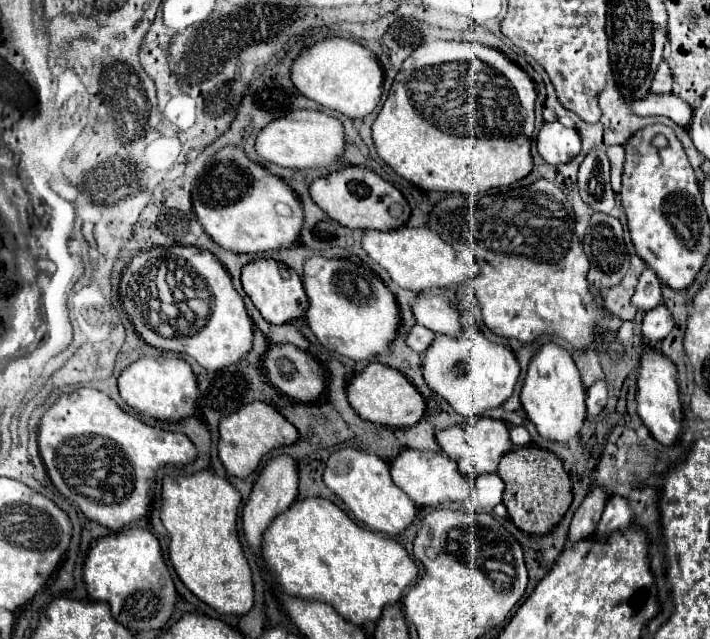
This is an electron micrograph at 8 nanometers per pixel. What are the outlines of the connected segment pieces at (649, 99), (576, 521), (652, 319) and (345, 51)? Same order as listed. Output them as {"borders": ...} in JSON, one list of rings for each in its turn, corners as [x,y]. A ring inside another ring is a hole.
{"borders":[[[[649,93],[645,99],[631,101],[629,105],[637,115],[663,115],[663,117],[669,117],[671,121],[675,121],[683,129],[687,129],[691,125],[693,107],[687,101],[683,101],[671,93],[669,95]]],[[[595,487],[585,495],[583,503],[579,505],[579,509],[573,515],[567,545],[573,545],[573,543],[585,539],[587,535],[593,535],[593,531],[597,529],[597,523],[601,519],[601,513],[605,509],[605,503],[607,503],[607,491],[603,491],[603,487]]],[[[665,305],[655,307],[643,317],[643,337],[647,341],[663,341],[673,329],[673,317]]],[[[329,37],[309,49],[303,49],[293,63],[291,81],[299,87],[299,91],[303,91],[305,97],[351,119],[369,115],[377,107],[383,91],[383,71],[375,55],[363,45],[343,37]]]]}

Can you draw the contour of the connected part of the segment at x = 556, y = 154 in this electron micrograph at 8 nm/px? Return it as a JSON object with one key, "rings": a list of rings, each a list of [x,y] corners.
{"rings":[[[553,121],[553,123],[545,123],[543,129],[539,131],[537,149],[541,157],[551,165],[569,163],[573,157],[579,155],[581,139],[575,129],[569,129],[559,121]]]}

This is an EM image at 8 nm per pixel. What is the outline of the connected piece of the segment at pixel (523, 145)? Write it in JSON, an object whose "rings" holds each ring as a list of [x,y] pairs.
{"rings":[[[439,39],[423,43],[403,61],[389,97],[373,123],[373,141],[379,157],[417,187],[439,193],[475,195],[493,187],[511,185],[531,173],[535,97],[531,77],[493,47],[477,41]]]}

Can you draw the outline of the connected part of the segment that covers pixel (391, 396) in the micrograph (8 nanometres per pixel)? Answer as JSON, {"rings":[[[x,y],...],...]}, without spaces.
{"rings":[[[371,363],[359,375],[355,375],[347,385],[347,397],[351,407],[359,413],[361,419],[371,421],[375,425],[397,427],[397,429],[413,427],[419,419],[423,419],[427,409],[423,395],[419,395],[419,391],[415,389],[413,383],[407,381],[407,377],[381,363]]]}

